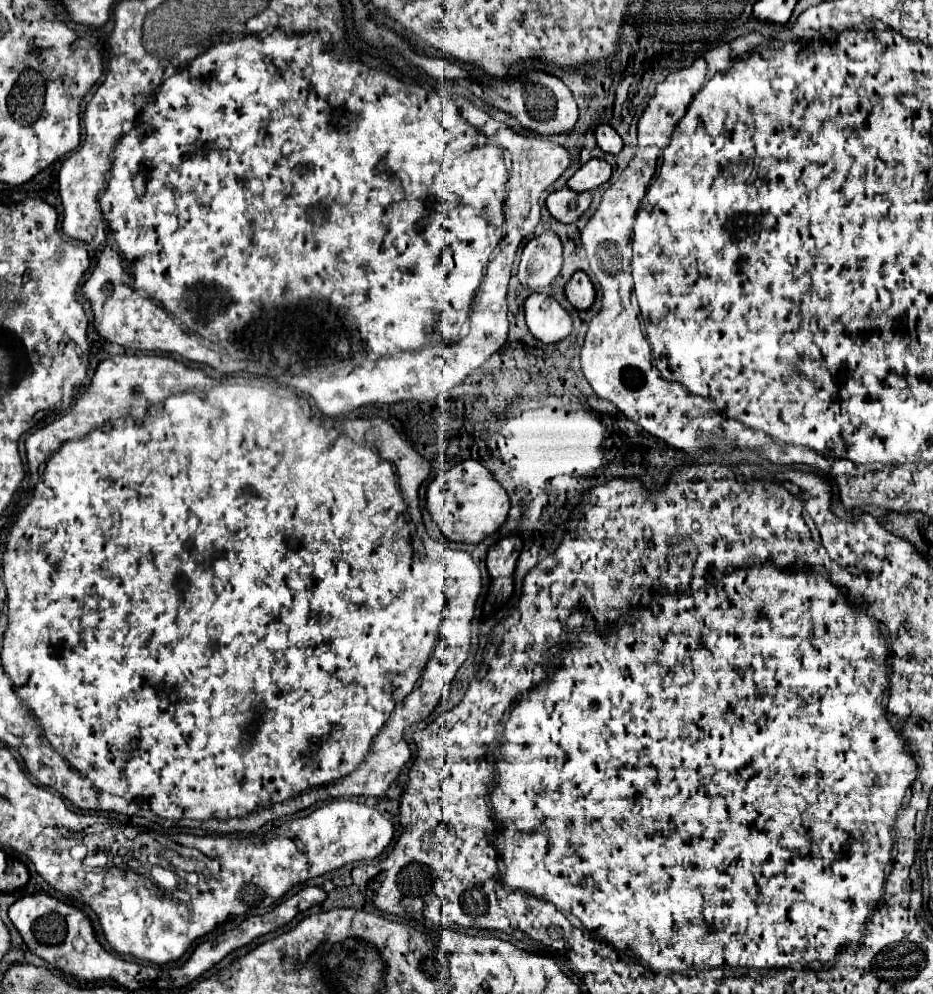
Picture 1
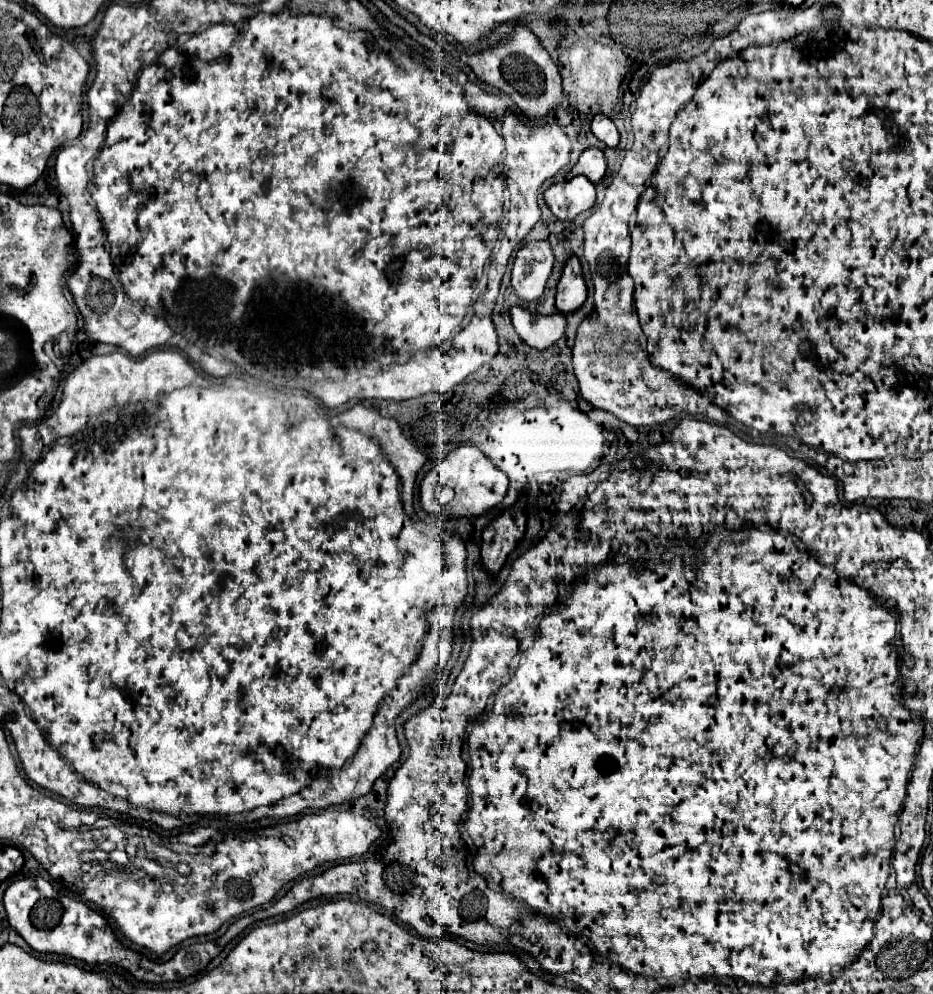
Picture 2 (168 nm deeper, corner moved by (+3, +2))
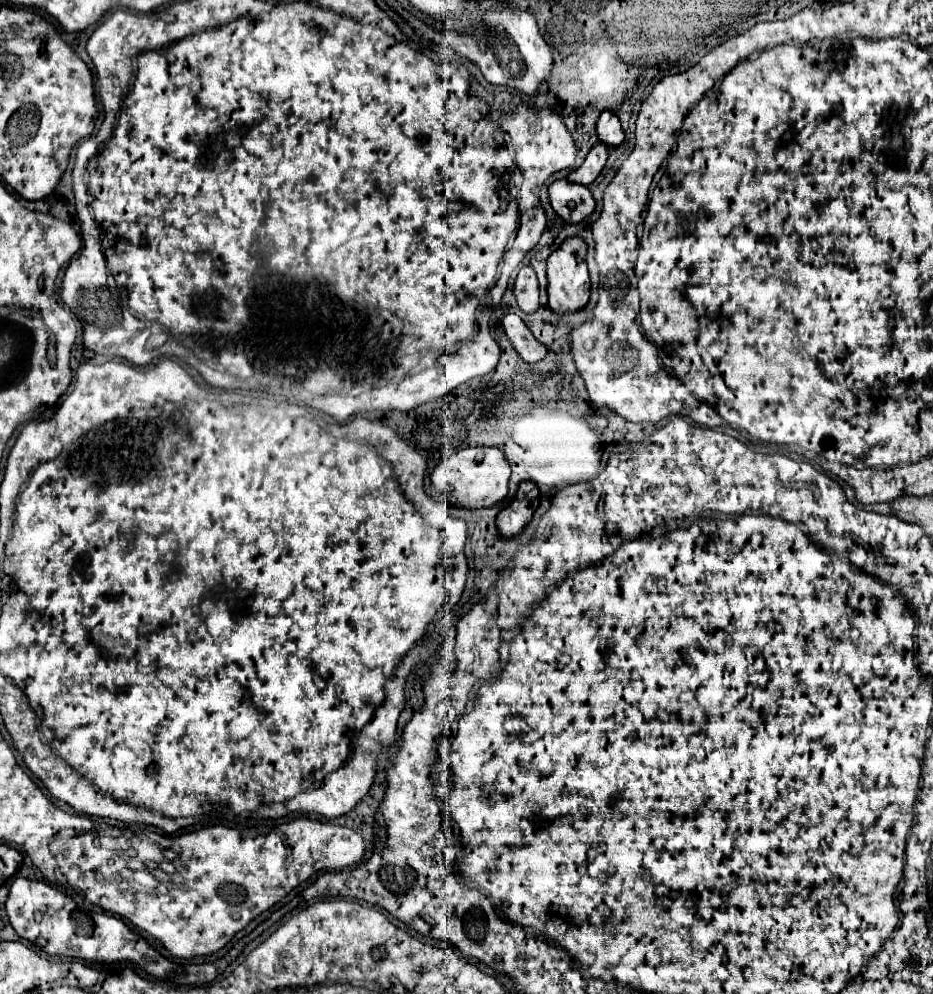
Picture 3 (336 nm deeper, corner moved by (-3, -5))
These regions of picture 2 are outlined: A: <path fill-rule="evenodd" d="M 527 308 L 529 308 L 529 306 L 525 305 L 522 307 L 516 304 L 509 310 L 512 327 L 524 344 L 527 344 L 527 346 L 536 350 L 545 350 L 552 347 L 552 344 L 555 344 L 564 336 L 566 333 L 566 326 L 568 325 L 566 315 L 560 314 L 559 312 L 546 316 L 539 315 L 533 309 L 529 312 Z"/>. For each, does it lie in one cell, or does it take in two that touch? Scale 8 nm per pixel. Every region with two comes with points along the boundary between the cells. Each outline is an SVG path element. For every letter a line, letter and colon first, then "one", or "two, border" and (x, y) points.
A: one

